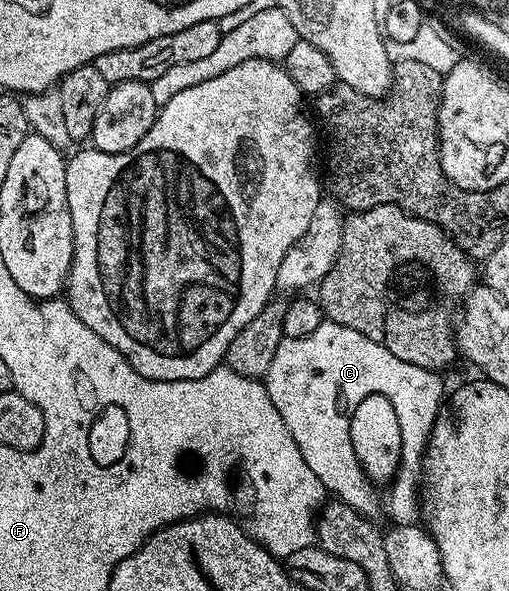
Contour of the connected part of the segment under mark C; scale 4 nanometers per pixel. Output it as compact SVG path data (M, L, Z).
M324 321L321 325L317 325L317 329L313 329L313 333L309 333L309 337L297 337L296 339L284 337L281 341L281 345L277 345L277 354L273 357L273 361L269 365L269 373L265 376L265 386L269 393L269 401L273 401L273 405L277 405L277 413L281 413L281 421L285 421L285 425L289 425L289 433L293 433L293 441L297 441L297 449L301 449L301 457L305 457L305 465L309 465L309 469L313 469L313 473L317 473L317 481L321 481L324 492L330 493L336 500L347 503L348 506L366 517L377 516L375 514L379 511L379 495L375 492L378 491L376 484L372 483L371 480L367 478L367 474L361 469L361 465L357 461L357 453L353 453L351 418L357 409L357 405L361 405L361 401L365 401L365 397L380 395L391 402L393 409L399 415L401 461L399 463L399 472L395 474L395 478L392 479L389 484L389 490L391 490L391 492L387 495L387 507L391 510L392 517L395 518L392 520L394 520L396 524L401 524L412 522L421 511L421 472L423 470L423 455L427 452L427 442L431 436L435 418L439 415L439 409L445 402L443 383L439 378L440 376L436 374L436 372L430 371L429 369L421 369L417 365L409 365L409 361L401 361L401 357L393 357L393 353L389 353L389 349L385 349L385 345L381 345L377 341L369 341L369 337L357 333L357 329L349 329L345 325L337 325L330 321Z

